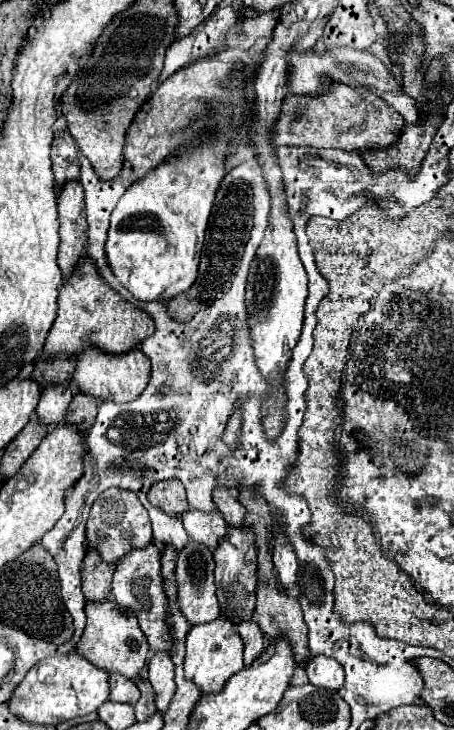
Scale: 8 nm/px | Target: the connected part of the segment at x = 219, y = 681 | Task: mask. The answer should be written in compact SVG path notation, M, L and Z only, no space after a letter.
M223 616L209 624L197 624L191 626L187 634L187 654L185 654L185 678L189 678L193 684L197 684L203 694L209 692L221 692L225 682L239 672L243 664L243 640L235 632L235 626L229 624Z

